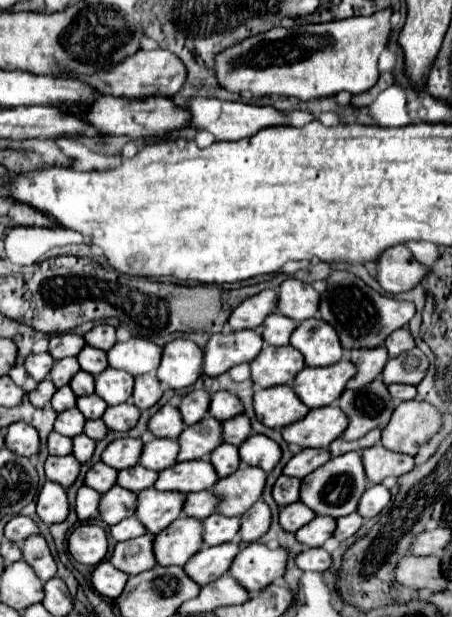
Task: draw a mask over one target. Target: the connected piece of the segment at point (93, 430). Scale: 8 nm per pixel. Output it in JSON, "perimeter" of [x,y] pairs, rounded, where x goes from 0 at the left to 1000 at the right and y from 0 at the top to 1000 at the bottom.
{"perimeter":[[[212,679],[212,682],[190,682],[190,692],[186,692],[186,702],[199,708],[199,712],[208,712],[208,715],[221,715],[221,712],[230,712],[235,708],[235,702],[239,702],[239,692],[230,689],[230,682],[226,679]]]}

